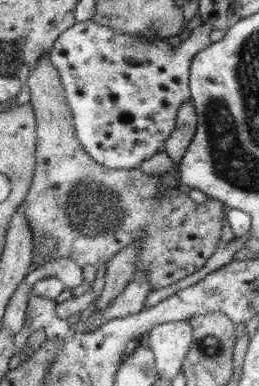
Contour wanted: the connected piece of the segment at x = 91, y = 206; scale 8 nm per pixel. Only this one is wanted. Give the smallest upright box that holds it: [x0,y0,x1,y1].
[22,52,228,290]

